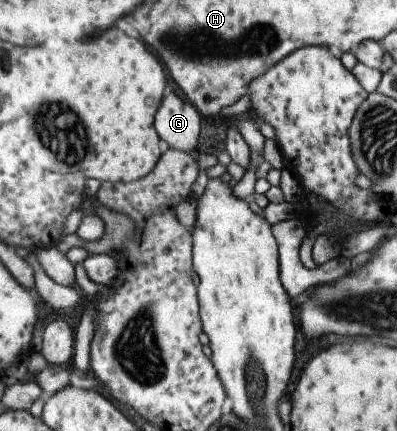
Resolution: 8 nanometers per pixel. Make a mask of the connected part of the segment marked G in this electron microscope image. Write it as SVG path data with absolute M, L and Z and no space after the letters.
M177 90L164 95L154 115L154 129L158 137L169 148L191 154L195 154L200 123L202 123L200 114Z

